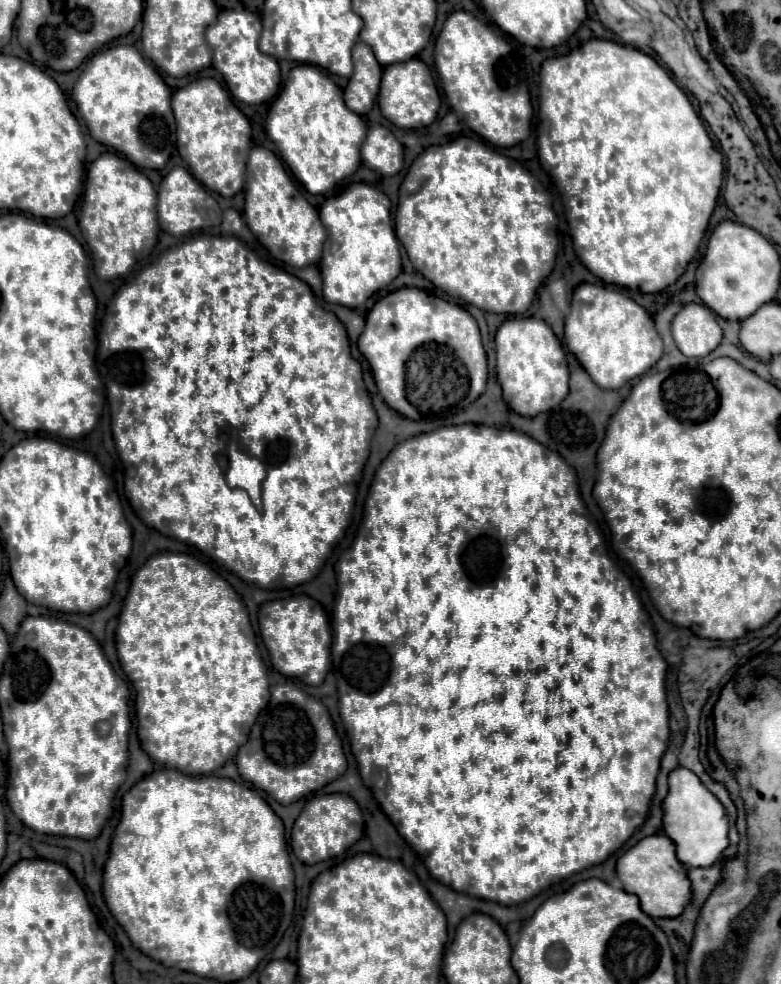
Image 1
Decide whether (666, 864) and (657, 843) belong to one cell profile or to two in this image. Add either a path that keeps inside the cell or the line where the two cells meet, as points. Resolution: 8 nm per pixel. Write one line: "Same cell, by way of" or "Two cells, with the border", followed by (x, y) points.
Same cell, by way of (651, 852)

